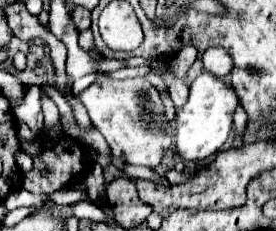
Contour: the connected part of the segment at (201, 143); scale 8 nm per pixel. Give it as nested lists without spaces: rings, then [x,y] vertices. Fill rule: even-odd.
[[[208,71],[198,75],[190,85],[188,103],[176,111],[176,151],[188,161],[208,159],[226,143],[238,105],[238,93],[224,81],[224,77],[216,77]]]

